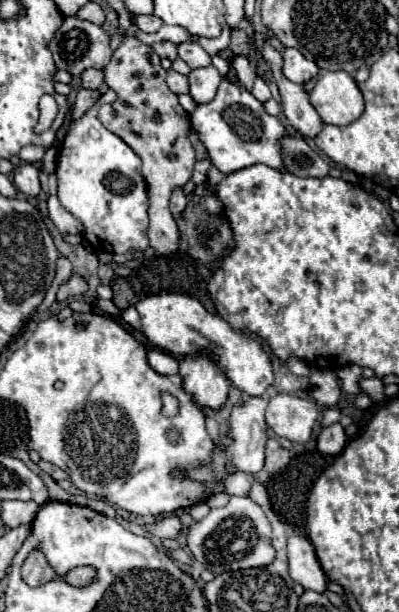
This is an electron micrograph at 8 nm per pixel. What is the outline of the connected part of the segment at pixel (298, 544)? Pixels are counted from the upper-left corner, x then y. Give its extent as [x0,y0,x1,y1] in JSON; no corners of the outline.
[288,537,326,593]

